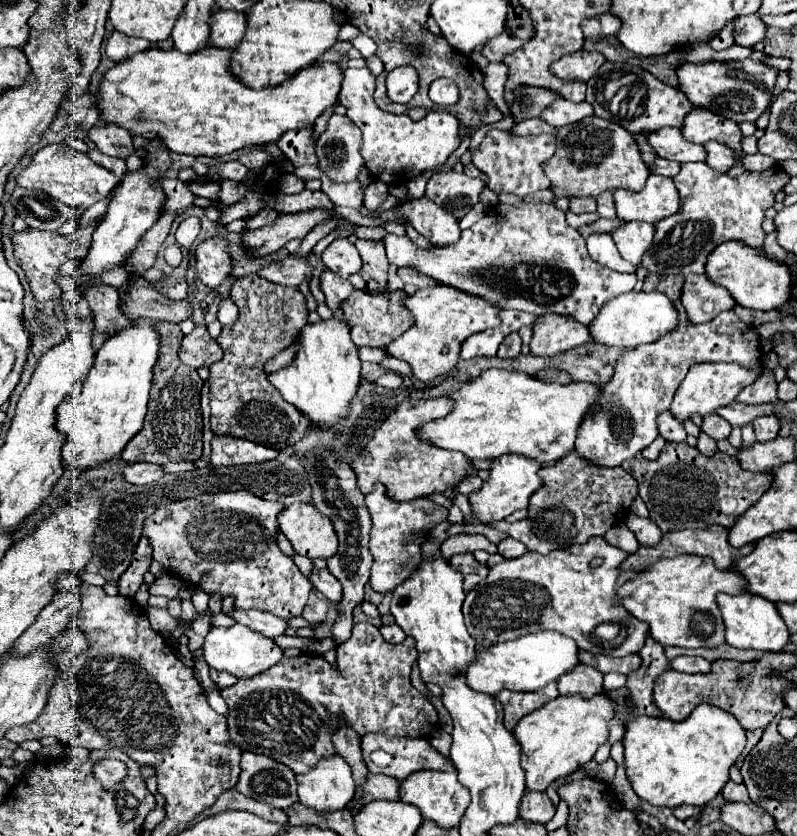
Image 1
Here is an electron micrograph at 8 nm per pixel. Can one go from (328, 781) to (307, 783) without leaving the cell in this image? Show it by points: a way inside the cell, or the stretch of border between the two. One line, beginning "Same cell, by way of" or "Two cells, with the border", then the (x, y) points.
Same cell, by way of (317, 783)

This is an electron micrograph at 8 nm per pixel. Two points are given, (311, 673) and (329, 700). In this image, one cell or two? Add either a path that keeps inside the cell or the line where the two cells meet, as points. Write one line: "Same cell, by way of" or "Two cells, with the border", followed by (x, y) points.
Same cell, by way of (321, 698)

